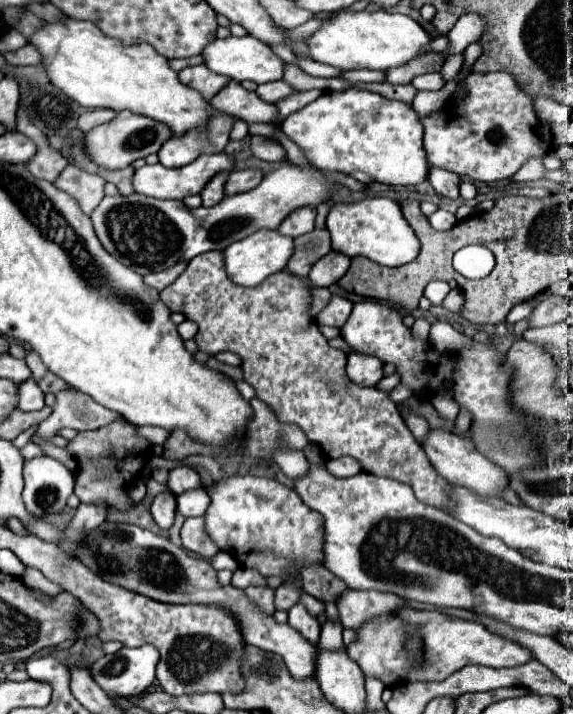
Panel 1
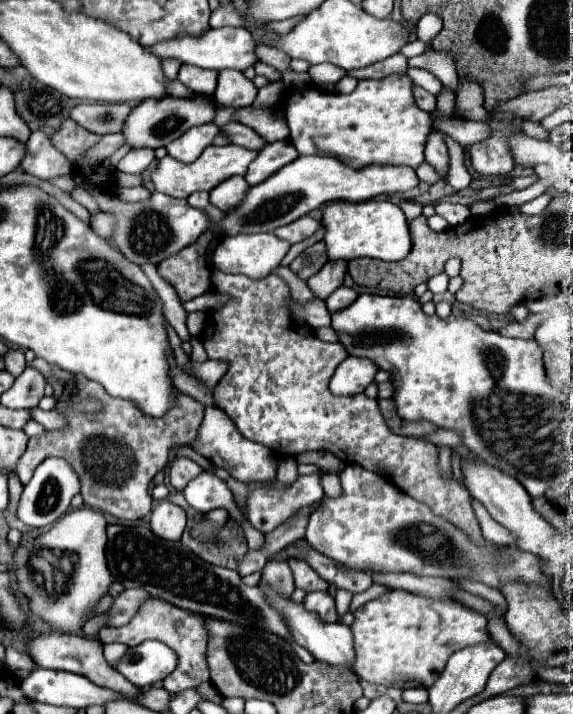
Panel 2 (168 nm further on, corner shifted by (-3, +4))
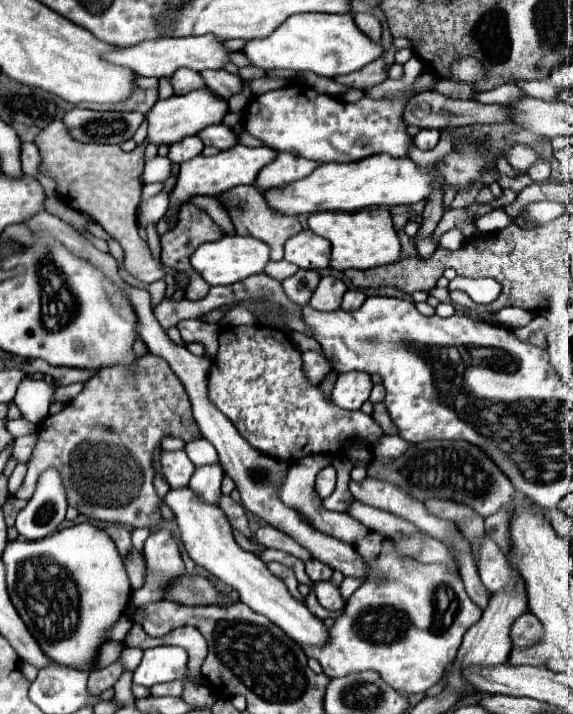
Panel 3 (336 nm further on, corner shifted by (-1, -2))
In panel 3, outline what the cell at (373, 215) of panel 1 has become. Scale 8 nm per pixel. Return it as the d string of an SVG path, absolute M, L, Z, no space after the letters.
M374 207L364 211L322 211L312 213L308 219L308 227L312 233L328 239L332 243L332 261L330 267L338 271L350 269L348 265L386 265L398 261L400 255L400 239L394 231L392 217L388 209Z

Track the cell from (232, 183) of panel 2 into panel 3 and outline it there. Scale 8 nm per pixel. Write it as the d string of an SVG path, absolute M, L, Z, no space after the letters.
M254 185L234 187L228 193L224 193L222 197L228 203L228 211L230 211L232 223L236 227L236 233L250 235L250 237L264 241L270 247L270 261L282 261L284 259L284 243L302 231L302 225L298 223L298 219L292 215L284 215L284 213L270 209L268 203L264 201L264 195Z

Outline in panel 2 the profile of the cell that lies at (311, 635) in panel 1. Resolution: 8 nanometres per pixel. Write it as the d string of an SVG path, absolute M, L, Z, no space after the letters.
M308 593L304 599L304 609L316 613L324 623L336 621L336 609L334 599L328 593Z

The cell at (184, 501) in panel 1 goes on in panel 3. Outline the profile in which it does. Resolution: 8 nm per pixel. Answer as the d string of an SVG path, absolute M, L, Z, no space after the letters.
M218 463L214 465L202 465L196 467L192 479L190 479L190 487L204 499L210 503L218 503L220 499L220 483L222 483L224 471Z

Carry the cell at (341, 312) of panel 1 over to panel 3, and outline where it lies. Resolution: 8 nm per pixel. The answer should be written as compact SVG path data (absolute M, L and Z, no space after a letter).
M358 289L346 291L344 301L342 301L342 309L344 309L344 311L354 311L354 309L358 309L364 301L366 301L366 295L364 295L362 291L358 291Z

